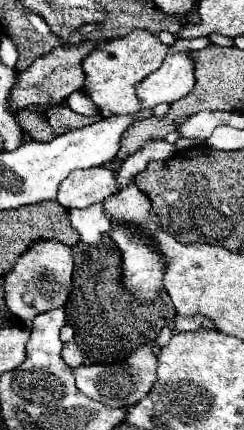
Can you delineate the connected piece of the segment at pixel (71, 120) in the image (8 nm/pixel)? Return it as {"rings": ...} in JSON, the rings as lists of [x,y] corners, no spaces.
{"rings":[[[56,104],[46,114],[48,114],[46,118],[48,118],[54,134],[62,134],[66,130],[76,130],[76,128],[82,128],[86,124],[92,124],[92,122],[98,122],[98,120],[104,118],[102,114],[98,114],[98,116],[82,116],[82,114],[76,114],[68,106],[62,106],[62,104]]]}

